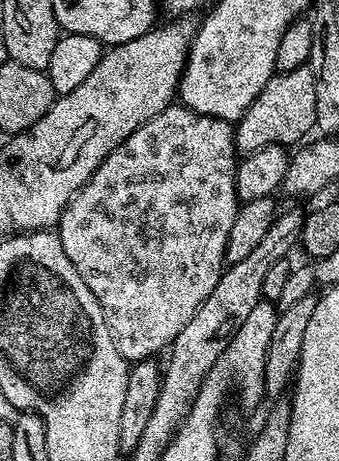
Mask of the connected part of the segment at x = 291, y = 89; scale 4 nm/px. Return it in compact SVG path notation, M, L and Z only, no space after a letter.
M305 65L298 69L290 69L273 75L270 81L266 81L266 89L262 89L262 93L258 93L258 97L254 97L254 101L250 105L250 109L246 109L246 113L235 124L236 132L236 150L240 153L251 153L262 149L266 145L289 145L288 143L299 144L304 134L315 128L316 114L314 113L314 73L311 66Z

